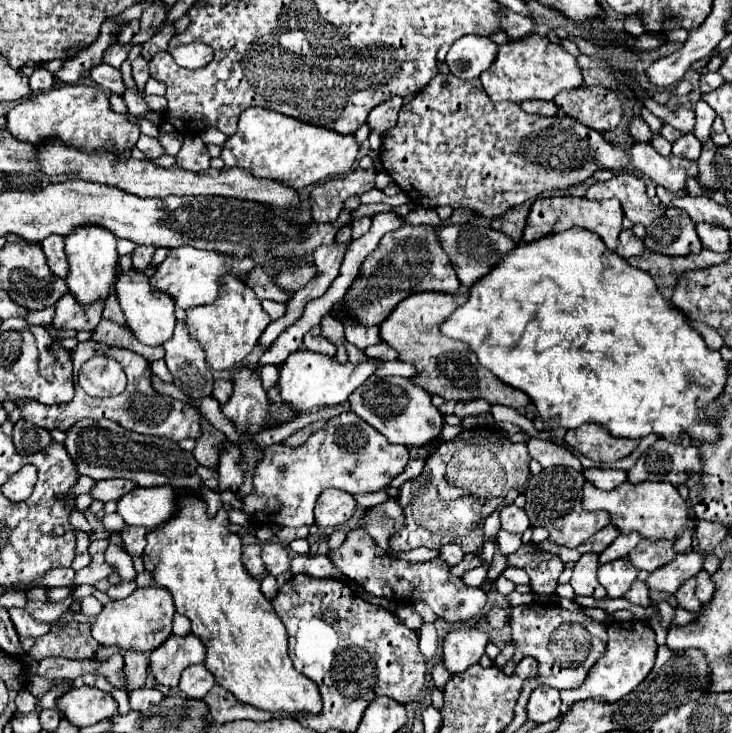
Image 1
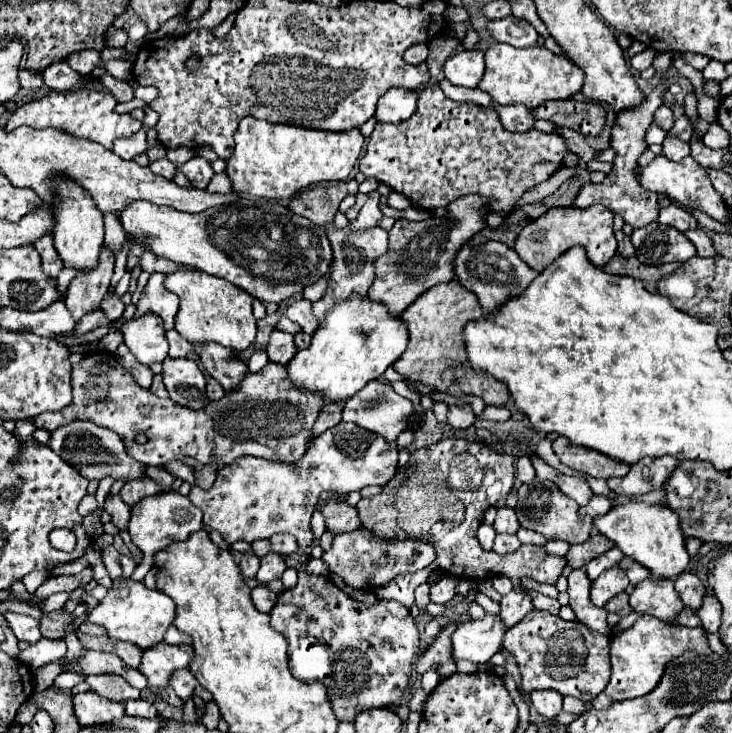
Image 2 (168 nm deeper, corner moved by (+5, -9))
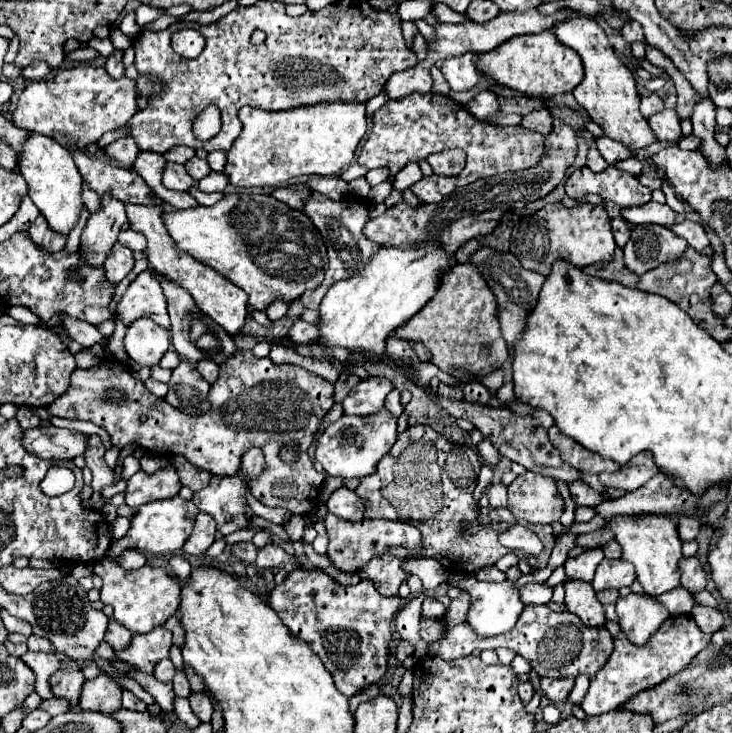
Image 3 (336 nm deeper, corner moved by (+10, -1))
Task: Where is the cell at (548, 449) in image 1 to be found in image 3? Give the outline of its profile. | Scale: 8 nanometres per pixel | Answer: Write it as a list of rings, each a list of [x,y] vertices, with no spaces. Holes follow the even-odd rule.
[[[577,480],[577,482],[571,482],[569,484],[569,492],[571,492],[571,498],[577,506],[597,506],[603,502],[601,494],[595,492],[589,484]]]

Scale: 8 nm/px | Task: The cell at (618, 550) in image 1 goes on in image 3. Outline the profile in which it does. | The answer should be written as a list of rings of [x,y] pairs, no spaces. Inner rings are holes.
[[[601,548],[585,550],[577,558],[569,558],[565,562],[565,574],[569,578],[591,582],[593,580],[593,574],[595,574],[595,568],[597,568],[597,564],[601,560],[603,560],[603,550]]]

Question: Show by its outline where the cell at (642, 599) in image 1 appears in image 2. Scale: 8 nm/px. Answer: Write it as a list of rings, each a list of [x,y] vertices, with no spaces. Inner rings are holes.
[[[626,592],[614,596],[604,608],[606,608],[606,612],[614,612],[614,614],[618,614],[618,616],[626,616],[626,614],[632,612],[632,610],[630,610],[630,604],[628,604],[628,594],[626,594]]]

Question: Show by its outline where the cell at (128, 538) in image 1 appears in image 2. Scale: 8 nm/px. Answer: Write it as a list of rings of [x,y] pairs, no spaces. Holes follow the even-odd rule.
[[[106,496],[104,502],[104,510],[112,516],[112,524],[118,528],[126,528],[128,526],[128,518],[130,518],[130,506],[126,506],[122,502],[122,498],[116,496]]]

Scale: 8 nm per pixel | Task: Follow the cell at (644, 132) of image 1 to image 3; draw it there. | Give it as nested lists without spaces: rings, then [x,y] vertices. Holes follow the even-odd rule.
[[[609,166],[599,174],[589,168],[575,170],[565,184],[565,192],[575,200],[585,198],[587,194],[601,194],[605,200],[611,200],[621,208],[643,206],[651,200],[651,190],[647,186],[639,184],[635,176],[615,166]]]

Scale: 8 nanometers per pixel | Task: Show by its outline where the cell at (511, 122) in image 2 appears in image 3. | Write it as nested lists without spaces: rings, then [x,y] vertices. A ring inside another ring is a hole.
[[[481,92],[467,104],[467,110],[477,118],[487,120],[487,118],[495,118],[501,112],[501,106],[495,92]]]

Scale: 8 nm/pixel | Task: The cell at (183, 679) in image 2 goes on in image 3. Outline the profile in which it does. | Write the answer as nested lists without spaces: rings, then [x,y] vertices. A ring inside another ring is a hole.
[[[167,658],[167,660],[161,660],[159,664],[157,664],[157,670],[153,672],[153,676],[157,678],[157,680],[161,680],[161,682],[171,682],[173,680],[173,676],[175,676],[175,666],[173,666],[173,662]]]

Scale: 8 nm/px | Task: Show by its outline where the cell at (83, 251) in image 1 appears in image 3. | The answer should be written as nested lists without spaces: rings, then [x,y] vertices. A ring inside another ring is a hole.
[[[33,132],[29,142],[25,142],[23,156],[19,158],[19,170],[29,184],[29,196],[39,208],[39,212],[45,216],[49,228],[57,234],[69,234],[73,226],[77,226],[81,218],[81,210],[85,208],[81,186],[83,178],[71,158],[71,150],[61,146],[57,140]]]

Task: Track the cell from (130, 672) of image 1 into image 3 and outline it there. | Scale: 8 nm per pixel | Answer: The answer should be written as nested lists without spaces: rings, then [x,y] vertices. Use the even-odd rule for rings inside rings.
[[[115,620],[109,622],[107,626],[107,632],[105,632],[105,642],[115,650],[115,652],[121,652],[129,646],[133,638],[133,632],[131,630],[125,630],[121,624],[117,624]]]

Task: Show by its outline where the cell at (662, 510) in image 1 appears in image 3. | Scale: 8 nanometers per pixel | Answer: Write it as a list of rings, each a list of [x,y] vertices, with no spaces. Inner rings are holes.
[[[615,516],[609,518],[605,526],[615,534],[615,540],[623,548],[621,558],[635,566],[637,580],[641,582],[645,594],[661,596],[663,592],[679,586],[679,560],[683,558],[683,554],[677,526],[669,516]]]

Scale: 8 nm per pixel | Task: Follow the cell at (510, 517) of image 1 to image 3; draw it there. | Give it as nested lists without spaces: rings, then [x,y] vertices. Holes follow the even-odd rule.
[[[491,484],[487,488],[487,498],[493,508],[505,508],[507,506],[507,488],[503,484]]]

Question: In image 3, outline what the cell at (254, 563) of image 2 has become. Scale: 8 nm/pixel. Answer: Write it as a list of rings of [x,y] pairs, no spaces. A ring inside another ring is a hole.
[[[239,542],[239,544],[235,544],[235,546],[231,548],[231,552],[233,552],[233,556],[235,556],[237,560],[241,560],[241,562],[245,562],[245,564],[251,564],[251,562],[255,562],[259,550],[257,550],[251,542]]]

